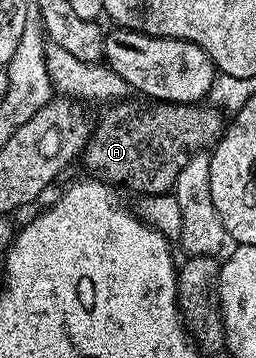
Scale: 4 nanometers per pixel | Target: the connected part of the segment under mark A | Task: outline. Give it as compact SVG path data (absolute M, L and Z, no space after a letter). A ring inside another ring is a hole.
M113 102L97 118L82 162L91 176L109 184L124 185L139 195L169 194L176 185L178 171L196 153L213 148L223 136L223 112L212 105L169 105L161 103Z

